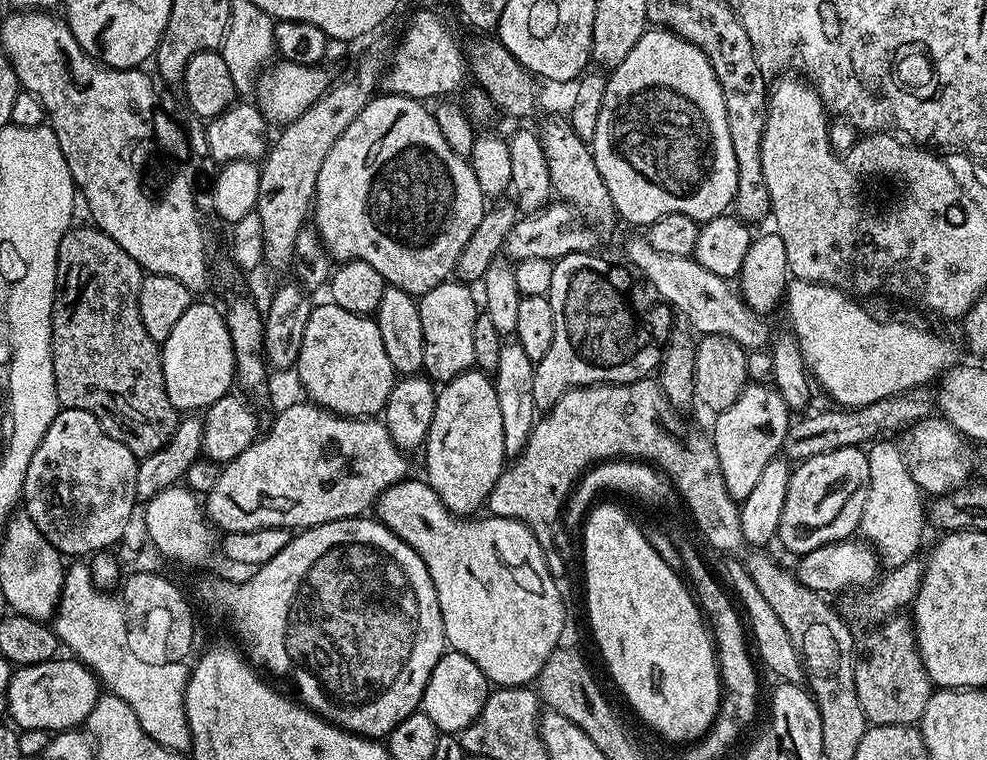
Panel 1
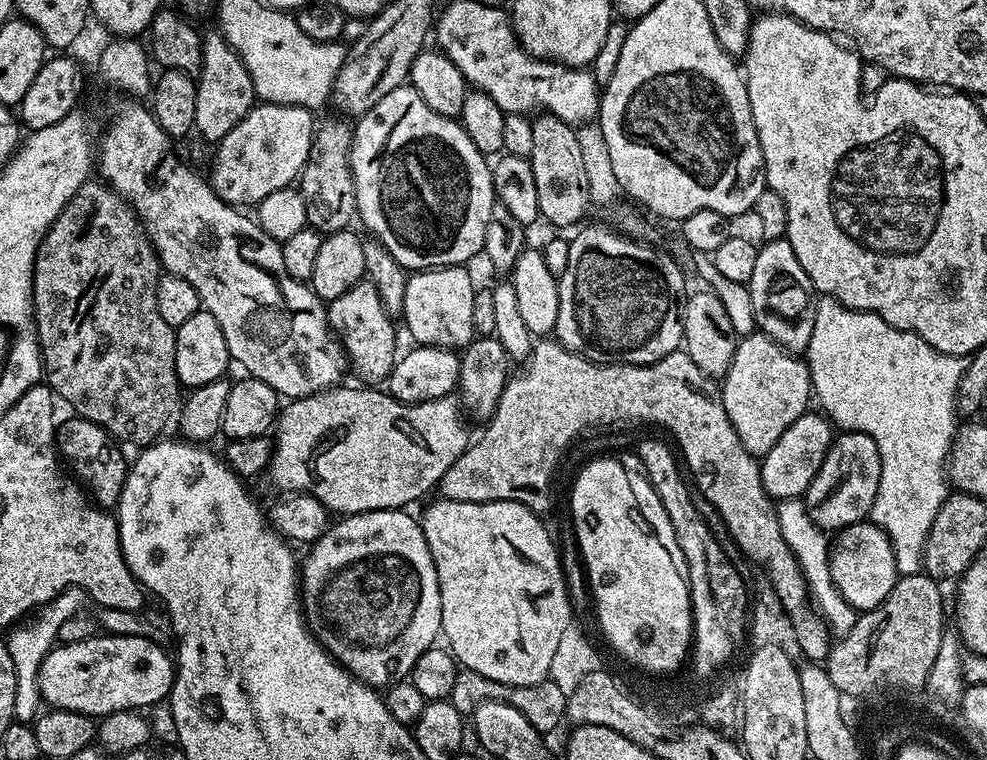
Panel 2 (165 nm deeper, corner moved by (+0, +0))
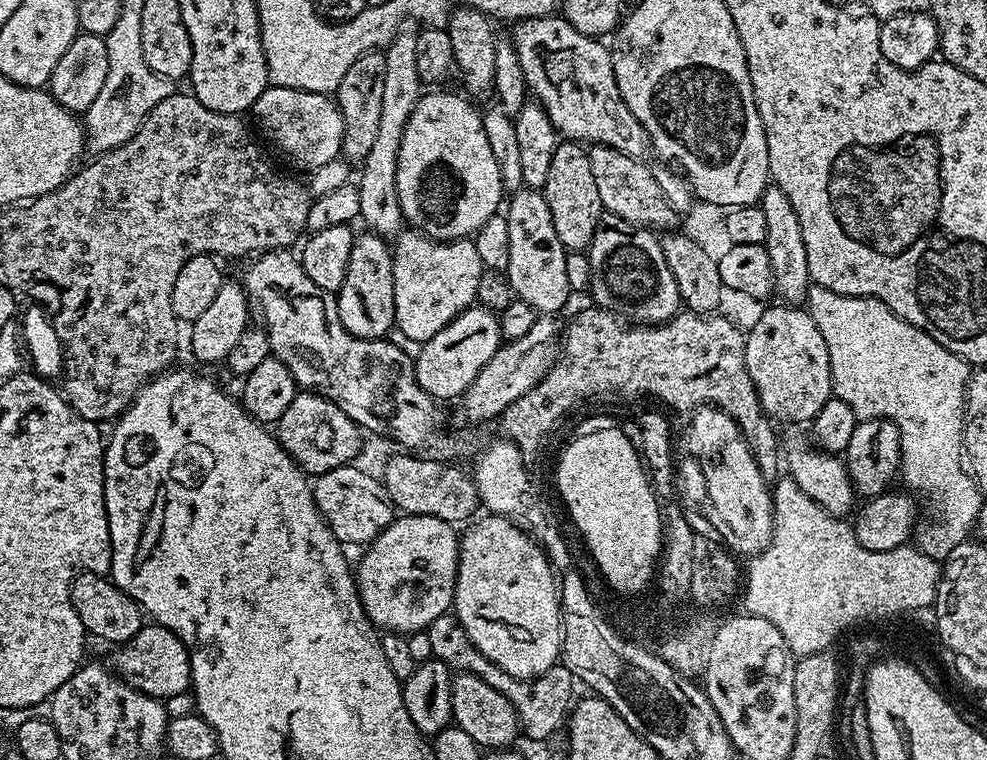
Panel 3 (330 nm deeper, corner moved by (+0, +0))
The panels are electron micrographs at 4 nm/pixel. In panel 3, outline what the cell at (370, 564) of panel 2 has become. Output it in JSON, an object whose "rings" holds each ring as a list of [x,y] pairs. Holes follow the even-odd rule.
{"rings":[[[400,514],[390,526],[386,526],[386,530],[372,539],[372,543],[363,549],[360,568],[358,564],[354,572],[360,601],[371,624],[384,632],[422,632],[428,629],[434,618],[445,615],[452,608],[460,557],[460,536],[456,531],[453,525],[442,518]]]}

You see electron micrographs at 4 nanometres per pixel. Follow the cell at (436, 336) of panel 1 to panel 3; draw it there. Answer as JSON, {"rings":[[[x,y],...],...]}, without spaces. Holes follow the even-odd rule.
{"rings":[[[415,230],[401,231],[392,248],[395,327],[408,340],[434,338],[454,318],[476,304],[478,278],[486,271],[471,239],[431,240]]]}

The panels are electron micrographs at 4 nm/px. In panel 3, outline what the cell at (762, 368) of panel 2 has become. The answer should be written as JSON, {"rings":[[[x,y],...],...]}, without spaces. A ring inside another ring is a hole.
{"rings":[[[776,302],[756,320],[752,329],[747,329],[744,338],[744,357],[746,370],[756,387],[758,398],[762,402],[762,410],[773,421],[804,420],[810,422],[828,400],[833,399],[832,375],[830,374],[830,354],[826,350],[826,338],[822,338],[822,330],[818,330],[818,322],[800,306],[789,306],[784,302]]]}

